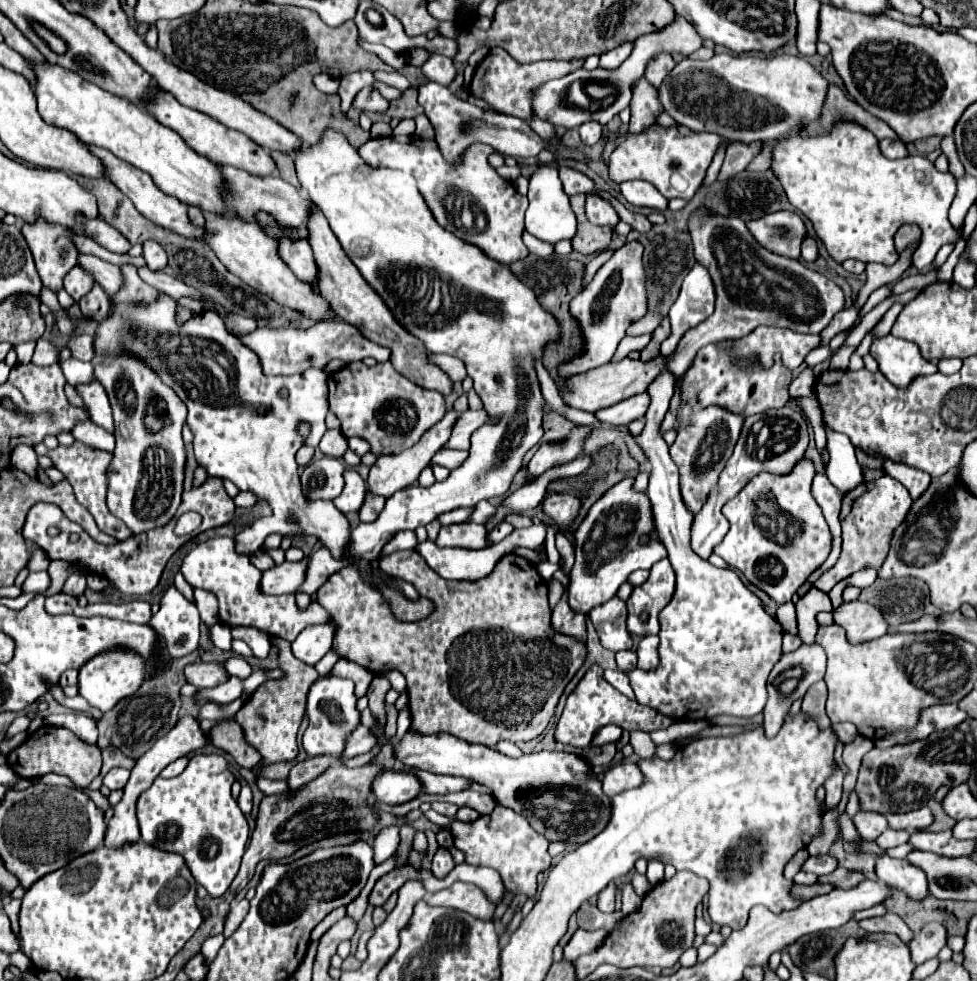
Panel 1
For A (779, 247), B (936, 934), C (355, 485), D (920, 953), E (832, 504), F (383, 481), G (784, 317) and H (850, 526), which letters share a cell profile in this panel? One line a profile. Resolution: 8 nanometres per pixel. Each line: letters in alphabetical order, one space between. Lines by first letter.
A
B D
C
E
F
G
H

